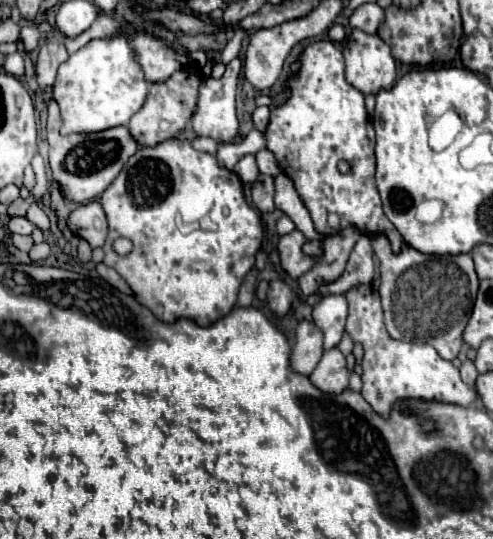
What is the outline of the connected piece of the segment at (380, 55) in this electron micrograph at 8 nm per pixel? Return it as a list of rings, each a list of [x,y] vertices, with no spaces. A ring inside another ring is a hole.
[[[352,29],[344,47],[346,81],[364,95],[390,89],[396,81],[396,63],[390,47],[378,37]]]

